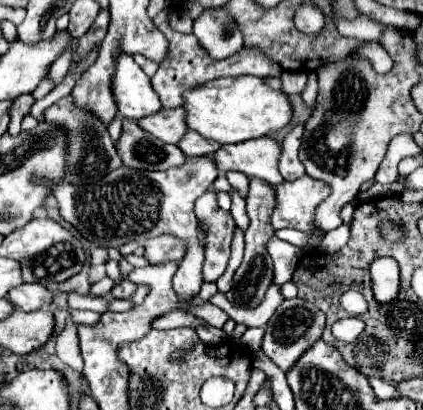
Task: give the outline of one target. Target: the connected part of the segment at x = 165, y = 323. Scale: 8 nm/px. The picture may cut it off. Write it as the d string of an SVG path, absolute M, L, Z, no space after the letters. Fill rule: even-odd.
M170 313L164 319L156 319L152 323L154 329L174 329L174 327L192 327L198 329L202 325L208 325L204 319L192 315L192 313Z

